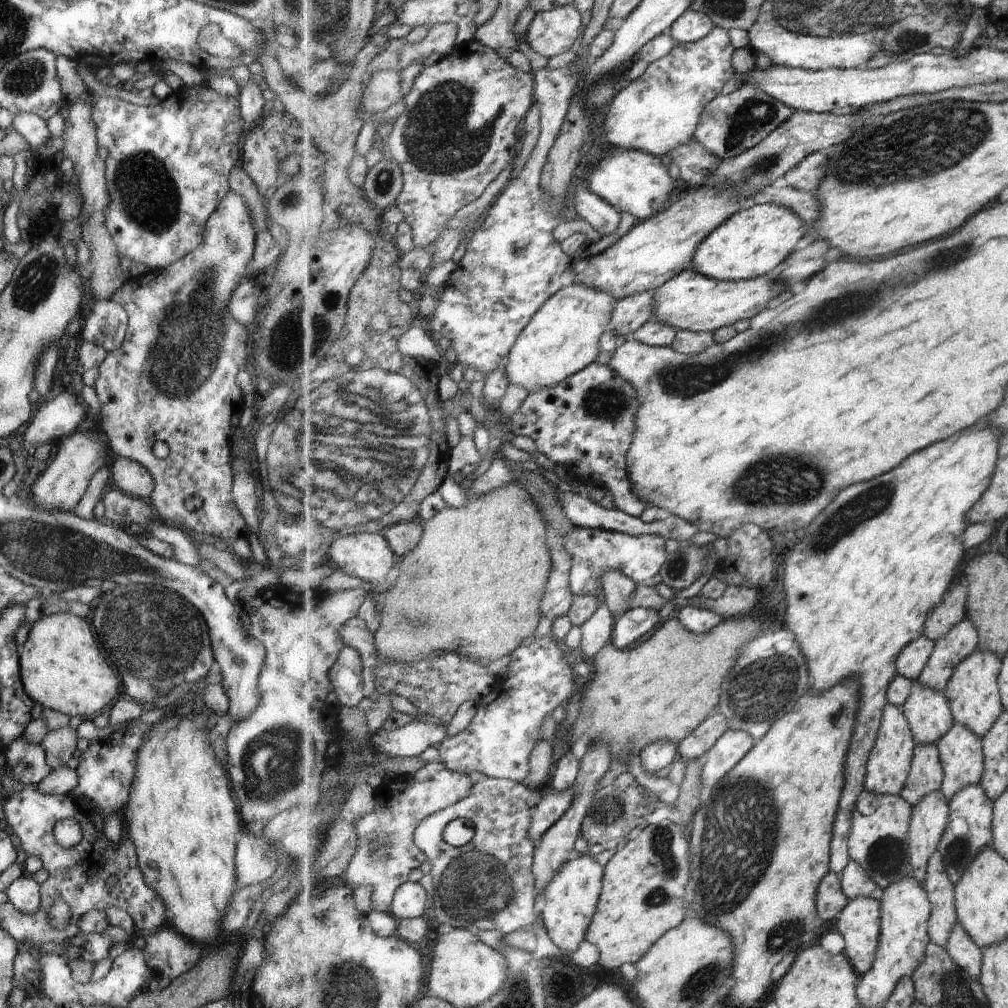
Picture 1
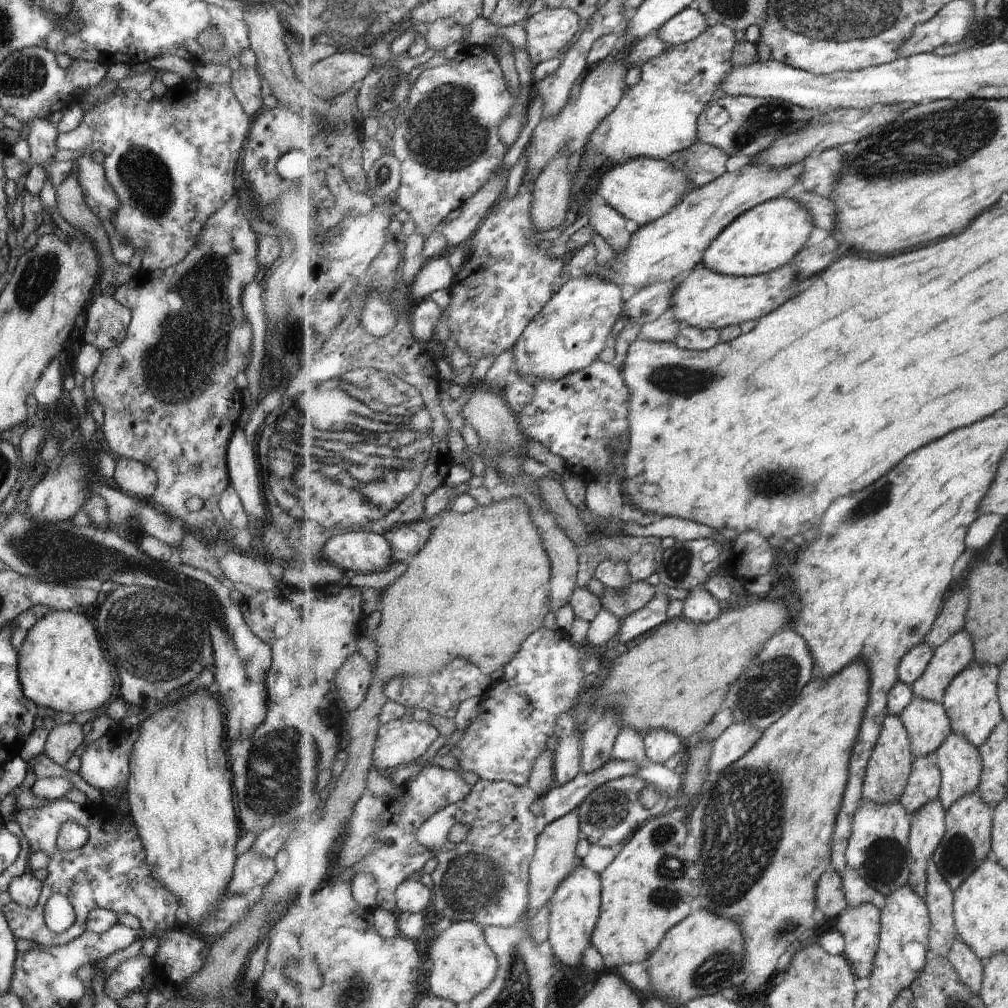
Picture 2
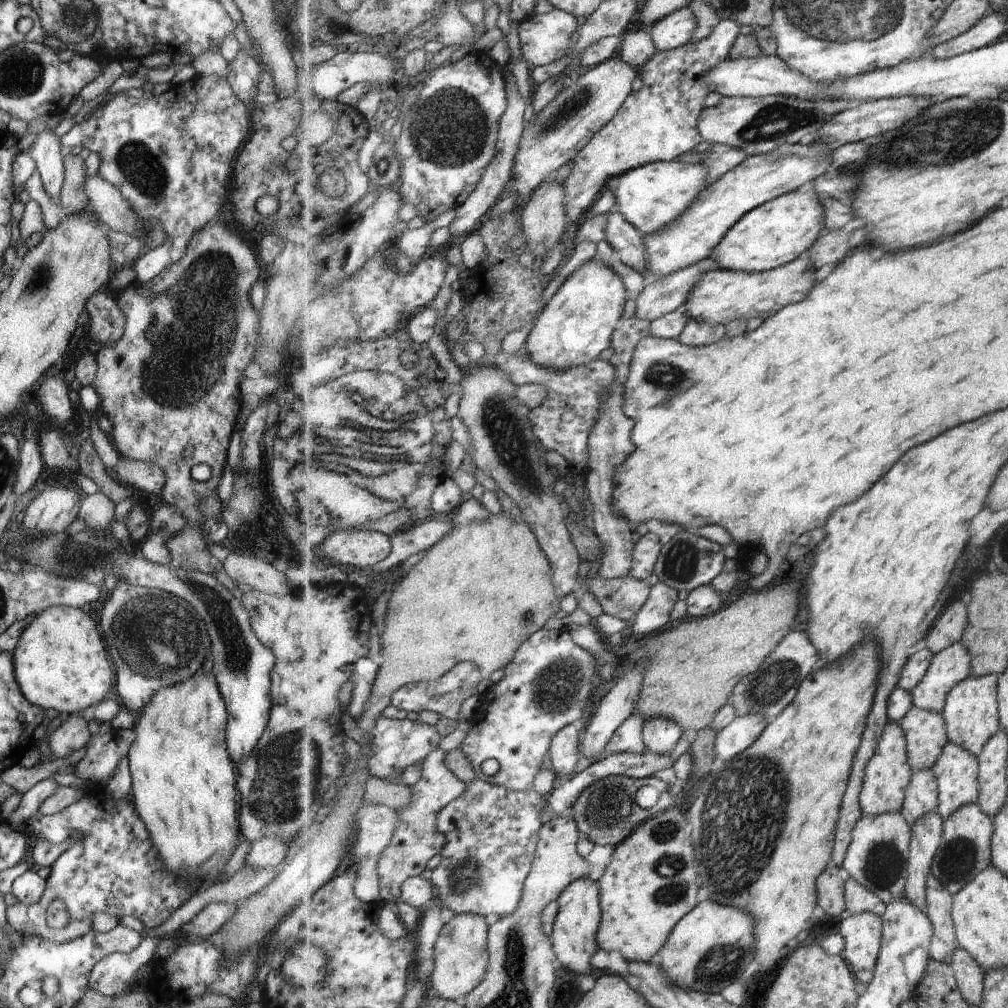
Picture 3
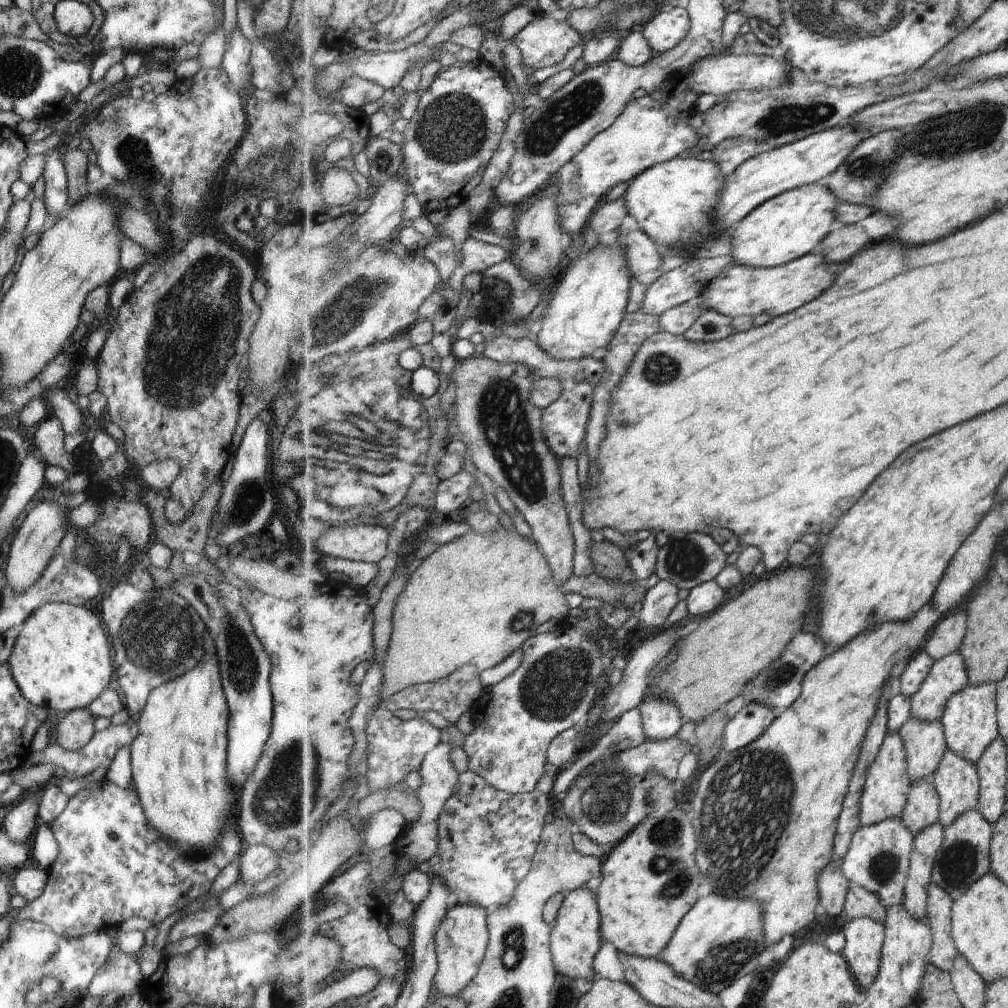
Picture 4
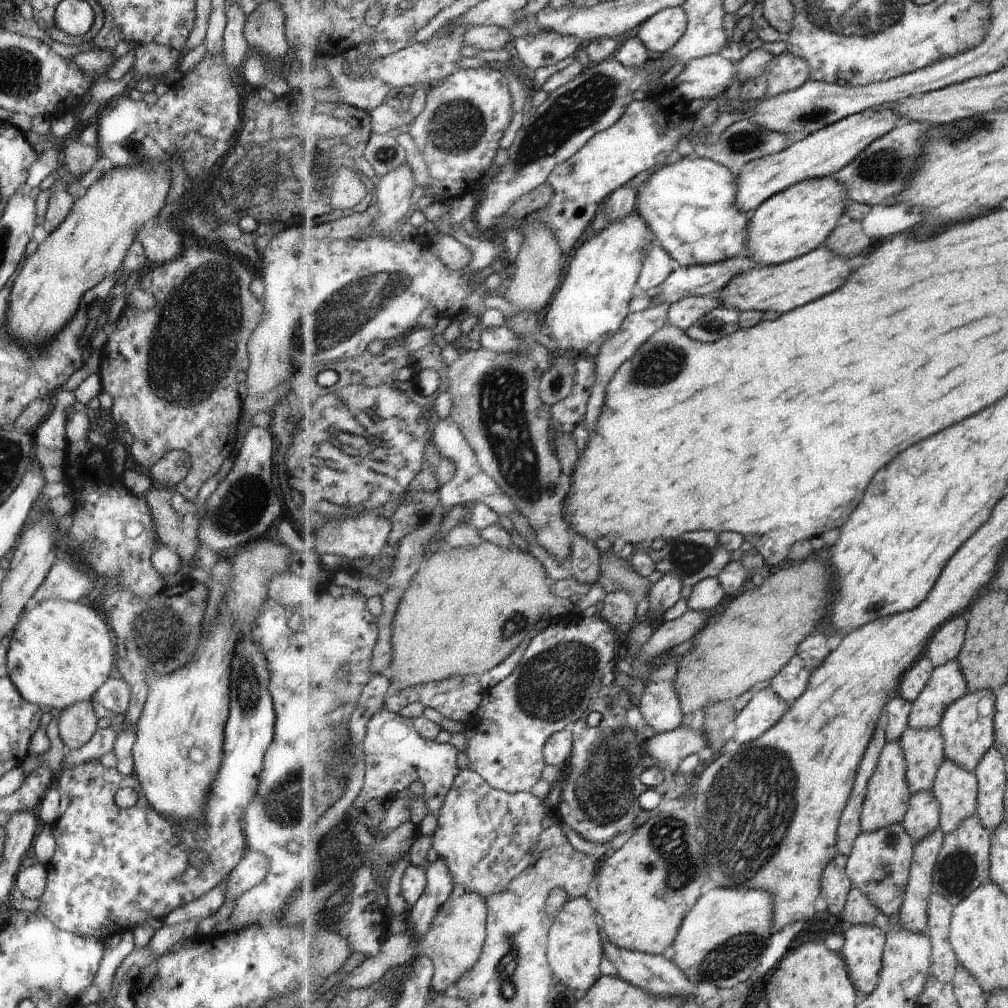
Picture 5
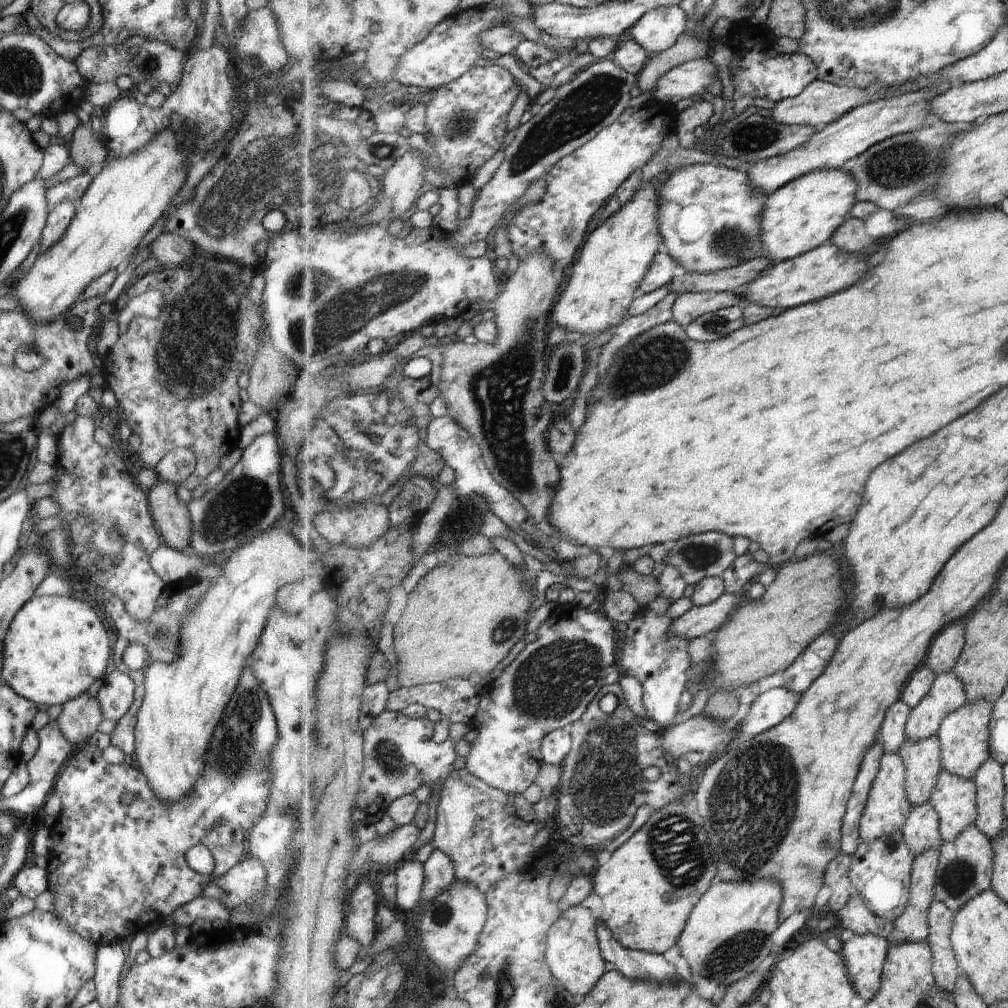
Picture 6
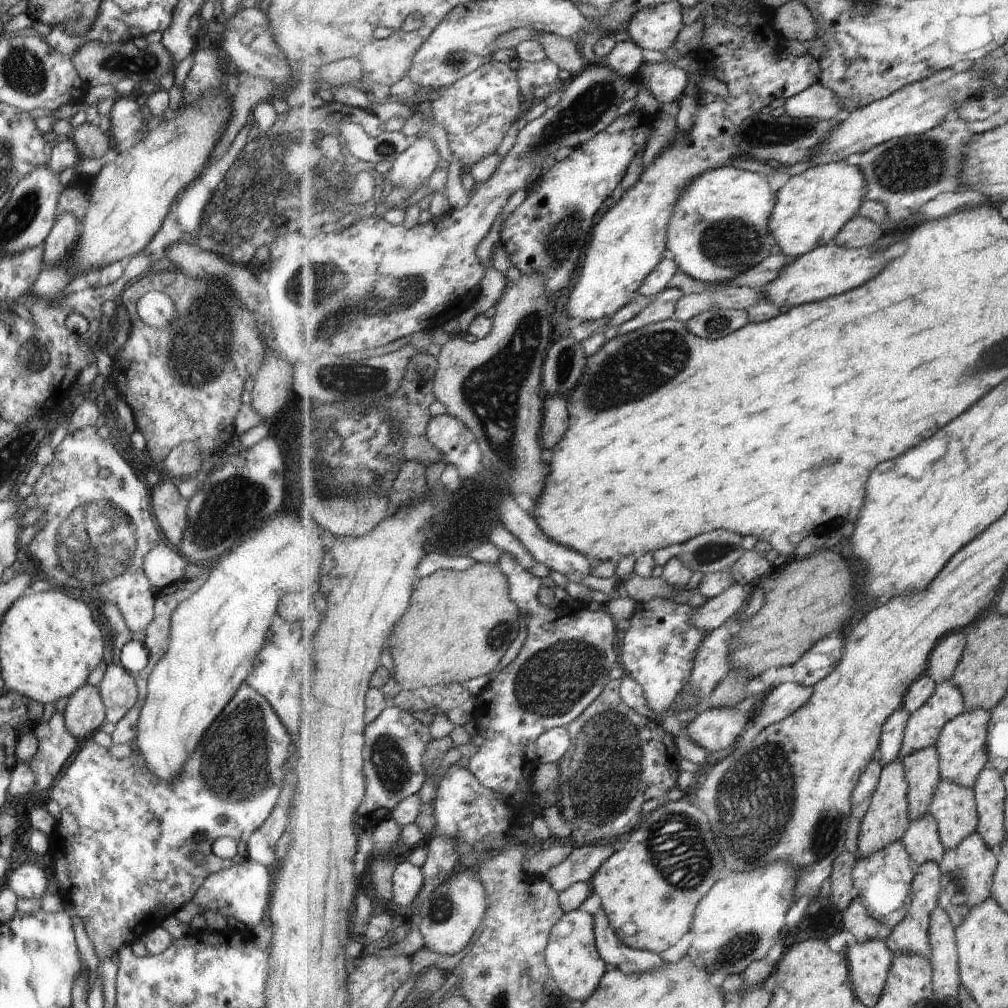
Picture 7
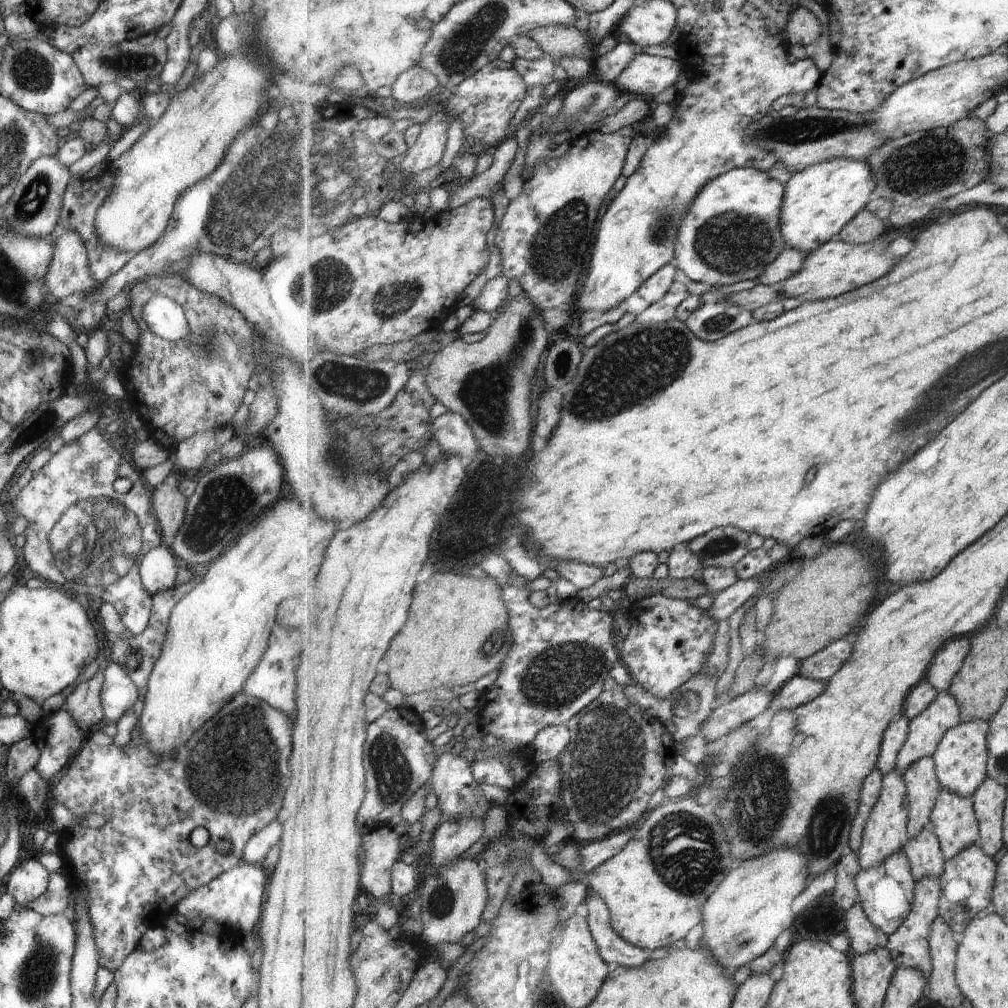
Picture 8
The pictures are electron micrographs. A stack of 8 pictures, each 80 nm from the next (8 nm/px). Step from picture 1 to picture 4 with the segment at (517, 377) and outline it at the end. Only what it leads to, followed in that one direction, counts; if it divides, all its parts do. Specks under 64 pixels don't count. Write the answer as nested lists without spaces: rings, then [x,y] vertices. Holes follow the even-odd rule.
[[[616,241],[611,245],[598,243],[590,251],[580,254],[565,271],[564,277],[555,286],[547,309],[542,315],[542,328],[537,334],[537,341],[546,353],[554,359],[573,361],[590,357],[597,348],[607,348],[619,330],[627,314],[627,304],[631,296],[631,278],[633,278],[628,252]]]

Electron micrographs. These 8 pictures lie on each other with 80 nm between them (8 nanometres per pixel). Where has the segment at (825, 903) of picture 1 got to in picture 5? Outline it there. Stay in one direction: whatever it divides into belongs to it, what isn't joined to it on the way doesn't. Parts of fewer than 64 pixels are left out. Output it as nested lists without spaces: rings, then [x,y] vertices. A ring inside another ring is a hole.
[[[839,853],[823,871],[822,894],[831,914],[842,914],[849,893],[854,887],[846,871],[848,860],[847,855]]]

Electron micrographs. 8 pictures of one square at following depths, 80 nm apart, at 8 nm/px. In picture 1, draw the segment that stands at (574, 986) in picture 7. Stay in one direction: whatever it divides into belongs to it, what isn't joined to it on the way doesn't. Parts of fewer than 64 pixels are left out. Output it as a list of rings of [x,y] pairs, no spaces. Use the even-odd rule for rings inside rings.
[[[592,850],[568,862],[543,893],[540,914],[550,940],[561,954],[570,956],[580,949],[596,916],[603,889],[604,866],[592,860]]]

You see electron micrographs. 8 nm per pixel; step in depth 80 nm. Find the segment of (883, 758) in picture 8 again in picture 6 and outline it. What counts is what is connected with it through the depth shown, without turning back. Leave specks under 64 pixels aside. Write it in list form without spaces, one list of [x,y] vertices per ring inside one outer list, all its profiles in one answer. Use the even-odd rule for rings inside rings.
[[[903,700],[896,702],[886,714],[879,732],[879,742],[884,746],[884,754],[898,753],[907,741],[906,724],[912,708]]]

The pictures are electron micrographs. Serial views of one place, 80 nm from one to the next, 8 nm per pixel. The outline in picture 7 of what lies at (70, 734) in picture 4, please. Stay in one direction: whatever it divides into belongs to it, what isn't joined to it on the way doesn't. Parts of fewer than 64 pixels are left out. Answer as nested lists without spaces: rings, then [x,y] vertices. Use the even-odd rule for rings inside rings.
[[[83,683],[68,697],[64,707],[64,723],[75,738],[87,738],[98,730],[104,719],[104,706],[97,685]]]

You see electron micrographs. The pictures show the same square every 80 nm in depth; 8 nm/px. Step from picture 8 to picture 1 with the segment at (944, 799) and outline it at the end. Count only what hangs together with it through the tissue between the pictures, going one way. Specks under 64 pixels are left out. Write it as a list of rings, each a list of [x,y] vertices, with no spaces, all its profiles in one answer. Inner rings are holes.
[[[956,723],[936,744],[944,766],[941,792],[951,802],[969,785],[979,785],[984,777],[984,746],[971,729]]]

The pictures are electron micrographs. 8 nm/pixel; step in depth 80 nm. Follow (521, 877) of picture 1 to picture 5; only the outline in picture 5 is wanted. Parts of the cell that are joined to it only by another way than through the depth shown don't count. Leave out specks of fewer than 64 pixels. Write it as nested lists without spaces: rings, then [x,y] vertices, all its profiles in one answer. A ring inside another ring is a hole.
[[[469,768],[460,771],[438,814],[438,827],[432,840],[437,854],[446,860],[457,891],[477,893],[486,900],[489,895],[502,893],[513,878],[531,866],[539,836],[544,833],[543,820],[550,814],[543,801],[528,791],[513,794],[492,787],[480,774]]]

